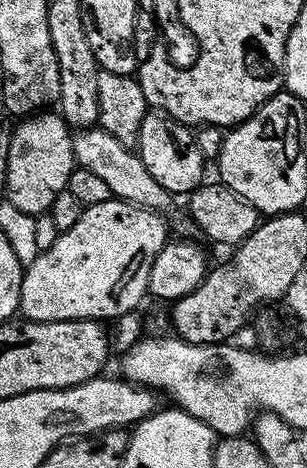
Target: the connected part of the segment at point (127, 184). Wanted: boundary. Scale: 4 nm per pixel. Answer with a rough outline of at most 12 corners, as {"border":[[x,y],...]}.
{"border":[[101,127],[73,136],[74,158],[114,197],[168,213],[174,197],[134,149]]}

